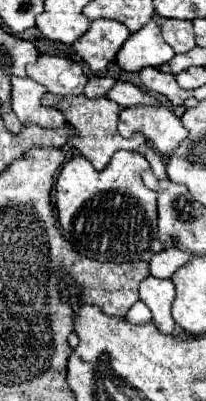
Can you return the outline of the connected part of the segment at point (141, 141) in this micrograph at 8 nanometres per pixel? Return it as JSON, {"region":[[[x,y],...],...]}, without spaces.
{"region":[[[45,94],[41,98],[41,102],[45,106],[53,106],[57,110],[61,110],[61,114],[65,114],[67,122],[71,126],[75,126],[75,134],[71,138],[73,146],[97,168],[97,170],[103,170],[111,156],[117,152],[117,150],[139,150],[143,146],[147,146],[147,138],[143,134],[133,134],[131,138],[123,138],[119,132],[117,132],[117,120],[119,120],[119,112],[121,108],[109,100],[109,98],[85,98],[83,94],[81,96],[65,96],[65,98],[59,98],[59,96],[53,96],[53,94]]]}

